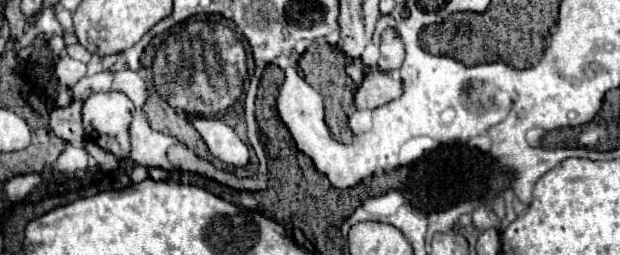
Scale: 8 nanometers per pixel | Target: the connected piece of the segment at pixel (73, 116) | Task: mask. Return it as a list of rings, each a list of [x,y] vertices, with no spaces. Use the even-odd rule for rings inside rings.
[[[73,101],[69,107],[53,109],[49,115],[49,127],[51,131],[71,143],[73,147],[83,147],[85,145],[85,131],[81,123],[81,105],[83,101]]]

